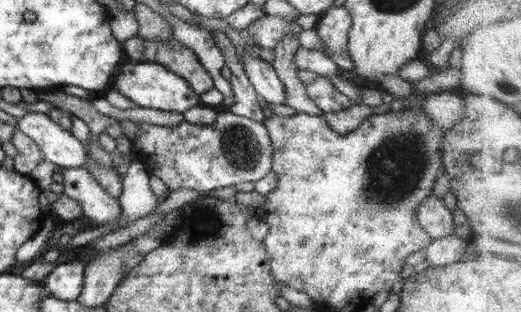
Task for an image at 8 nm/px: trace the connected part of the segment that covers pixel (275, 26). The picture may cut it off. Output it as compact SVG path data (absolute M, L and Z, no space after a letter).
M262 16L260 20L250 24L241 33L246 33L246 37L260 48L274 49L287 33L293 33L297 38L302 30L303 28L296 21L287 22L280 16L273 19Z

